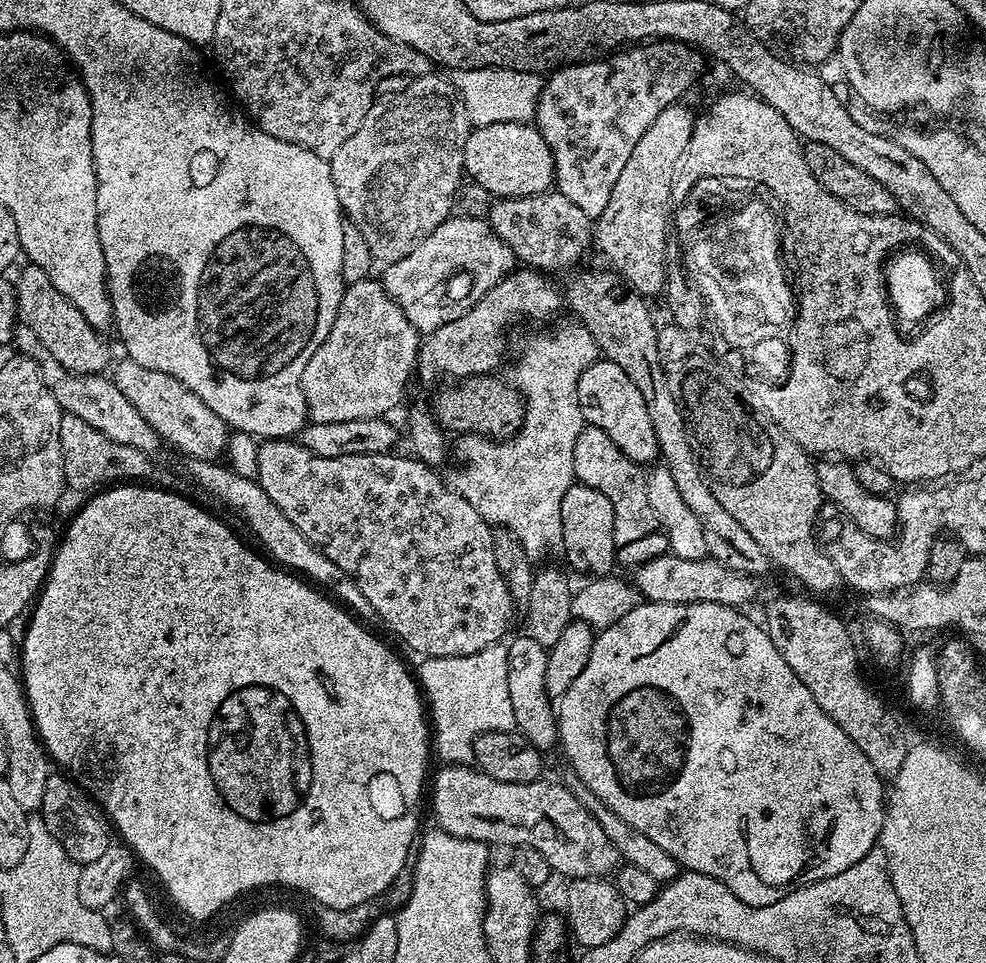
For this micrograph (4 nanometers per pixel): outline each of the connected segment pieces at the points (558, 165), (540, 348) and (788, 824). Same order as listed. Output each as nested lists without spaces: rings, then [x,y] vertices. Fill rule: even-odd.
[[[645,41],[623,47],[621,52],[626,58],[636,58],[636,76],[630,77],[629,80],[627,62],[619,60],[616,56],[610,57],[609,60],[596,60],[593,64],[576,64],[580,62],[572,62],[567,66],[557,67],[555,69],[557,72],[550,78],[548,76],[547,79],[543,81],[543,88],[540,92],[540,97],[537,98],[534,127],[542,134],[542,138],[546,138],[546,146],[552,155],[554,170],[556,171],[556,179],[554,181],[555,187],[559,192],[561,192],[561,194],[571,200],[571,202],[574,202],[575,206],[579,206],[583,213],[587,214],[591,218],[600,216],[602,210],[606,210],[606,202],[610,202],[610,194],[614,190],[614,182],[618,182],[618,174],[622,174],[622,170],[626,166],[626,161],[630,158],[630,153],[634,151],[634,146],[638,146],[638,138],[642,138],[642,134],[646,134],[646,130],[650,130],[650,122],[654,122],[654,118],[658,118],[658,114],[661,109],[664,108],[665,104],[675,103],[675,101],[681,97],[679,95],[686,91],[703,74],[706,62],[708,63],[705,53],[687,41]],[[628,84],[632,88],[637,87],[637,92],[628,92]]]
[[[571,322],[572,324],[560,324],[557,328],[552,328],[549,332],[544,332],[541,336],[536,336],[524,349],[520,352],[520,357],[516,360],[516,365],[512,368],[511,383],[516,391],[524,398],[524,420],[520,423],[515,435],[507,438],[493,438],[481,434],[464,434],[459,437],[460,440],[456,444],[456,448],[460,451],[460,456],[464,459],[464,465],[453,474],[452,480],[450,476],[451,487],[455,488],[456,493],[462,498],[466,498],[466,502],[470,502],[470,506],[474,506],[474,510],[478,510],[478,514],[482,514],[482,518],[490,526],[497,529],[511,532],[514,538],[518,538],[518,542],[522,542],[522,550],[526,550],[526,554],[533,558],[544,556],[548,552],[548,548],[559,549],[561,547],[560,539],[562,538],[562,498],[566,498],[566,490],[570,490],[570,486],[574,482],[574,442],[578,442],[578,434],[582,434],[585,428],[584,415],[580,409],[578,396],[579,379],[582,374],[591,366],[598,358],[598,349],[596,342],[588,328],[579,322]]]
[[[642,602],[634,610],[630,610],[630,614],[626,614],[626,618],[622,618],[603,629],[594,642],[590,662],[586,662],[586,670],[582,670],[582,674],[578,674],[578,678],[574,678],[570,690],[566,690],[566,694],[559,697],[559,743],[562,748],[564,744],[564,752],[568,755],[573,770],[576,771],[574,773],[575,779],[581,780],[604,805],[610,810],[614,810],[614,814],[618,814],[618,818],[622,818],[622,822],[626,822],[631,831],[646,834],[646,838],[650,838],[650,842],[654,842],[654,846],[662,846],[662,850],[666,850],[666,854],[670,854],[670,858],[674,858],[681,869],[706,874],[710,878],[722,882],[742,902],[746,902],[750,906],[770,906],[774,902],[778,902],[778,898],[786,898],[786,894],[790,894],[802,886],[813,884],[822,878],[834,878],[834,874],[842,874],[842,870],[850,870],[850,866],[854,866],[854,862],[862,862],[862,858],[866,858],[866,854],[870,854],[870,850],[877,847],[880,831],[884,825],[886,784],[882,777],[876,773],[874,766],[870,766],[870,758],[866,758],[866,754],[862,754],[862,750],[858,750],[858,746],[850,738],[850,734],[846,734],[846,730],[842,730],[842,726],[838,726],[838,722],[834,722],[834,718],[830,718],[830,714],[826,714],[826,710],[822,710],[822,706],[818,706],[818,702],[814,702],[814,694],[810,694],[810,690],[806,690],[806,686],[798,678],[798,674],[794,674],[794,670],[790,670],[790,666],[786,666],[786,658],[782,658],[782,654],[778,654],[778,646],[774,646],[767,631],[761,625],[759,628],[750,617],[743,616],[742,613],[743,611],[730,606],[711,604],[710,602],[694,602],[693,604]],[[808,732],[812,732],[812,736],[820,736],[820,740],[812,740],[812,752],[820,752],[820,764],[688,764],[688,736],[808,736]]]

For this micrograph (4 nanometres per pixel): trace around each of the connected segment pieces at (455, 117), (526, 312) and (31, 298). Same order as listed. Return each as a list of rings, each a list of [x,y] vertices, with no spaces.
[[[436,75],[409,79],[398,94],[373,99],[362,126],[358,126],[358,130],[354,130],[354,134],[350,134],[330,158],[340,211],[347,223],[358,226],[362,238],[366,238],[373,261],[384,260],[385,265],[405,256],[423,236],[448,219],[457,189],[462,184],[466,117],[458,107],[457,89]]]
[[[524,266],[513,270],[499,280],[477,304],[465,307],[459,316],[446,322],[438,330],[427,333],[418,353],[418,372],[428,376],[431,372],[449,372],[453,378],[482,376],[500,364],[504,350],[500,335],[516,319],[530,316],[544,318],[562,308],[562,296],[543,271]]]
[[[31,262],[25,265],[20,272],[20,277],[15,277],[14,280],[16,307],[20,314],[24,314],[23,323],[30,330],[34,330],[34,334],[43,342],[44,348],[50,350],[67,367],[68,372],[103,373],[104,367],[108,368],[110,364],[105,337],[97,332],[94,326],[90,326],[90,322],[86,322],[86,318],[82,316],[82,310],[78,310],[78,306],[71,304],[60,293],[58,286],[50,282],[44,268]]]

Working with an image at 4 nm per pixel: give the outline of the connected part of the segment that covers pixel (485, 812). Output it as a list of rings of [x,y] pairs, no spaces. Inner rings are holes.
[[[444,766],[444,769],[436,776],[436,785],[430,788],[430,804],[432,800],[432,812],[436,815],[437,825],[441,826],[443,831],[448,831],[451,836],[460,836],[467,840],[481,840],[483,844],[495,846],[495,844],[512,844],[511,846],[523,846],[525,848],[533,848],[538,850],[538,854],[542,854],[542,858],[546,858],[546,862],[550,862],[553,873],[560,872],[567,878],[579,878],[582,876],[590,876],[593,878],[604,878],[609,874],[615,873],[618,865],[621,863],[622,857],[619,850],[614,846],[614,842],[610,842],[610,838],[606,838],[606,830],[602,830],[602,826],[598,826],[598,822],[588,813],[586,806],[582,806],[582,802],[578,802],[578,798],[572,793],[571,787],[560,784],[547,784],[544,778],[530,782],[529,784],[503,784],[494,778],[490,778],[479,770],[473,770],[468,766]]]

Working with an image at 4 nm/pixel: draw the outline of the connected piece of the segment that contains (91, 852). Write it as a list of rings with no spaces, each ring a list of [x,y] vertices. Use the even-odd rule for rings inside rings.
[[[49,774],[46,787],[42,794],[42,806],[38,810],[39,816],[46,822],[46,830],[62,842],[62,850],[77,866],[94,862],[113,843],[113,837],[108,837],[110,824],[105,813],[90,799],[87,792],[67,775]]]

